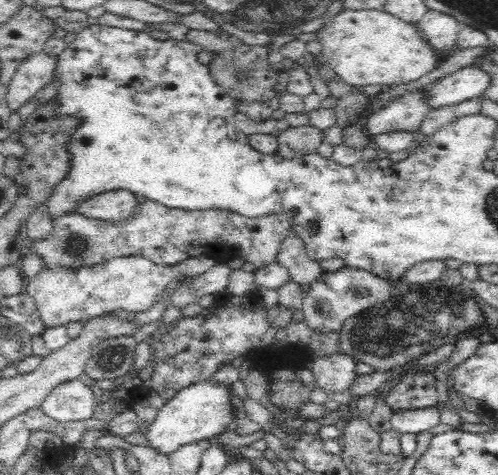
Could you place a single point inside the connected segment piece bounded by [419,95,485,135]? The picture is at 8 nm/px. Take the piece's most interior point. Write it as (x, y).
(437, 117)

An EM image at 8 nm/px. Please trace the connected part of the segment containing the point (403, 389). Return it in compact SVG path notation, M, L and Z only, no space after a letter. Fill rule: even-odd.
M434 372L402 378L402 382L384 394L383 401L391 411L436 406L438 392Z

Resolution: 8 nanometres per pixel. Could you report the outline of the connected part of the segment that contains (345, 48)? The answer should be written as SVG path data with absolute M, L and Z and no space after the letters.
M342 10L332 20L324 18L325 27L317 34L317 40L323 44L322 55L328 59L329 67L340 78L352 85L354 89L368 84L381 84L385 86L400 86L416 82L423 76L430 74L442 62L442 58L436 54L434 47L424 39L417 25L406 23L387 12L381 10Z

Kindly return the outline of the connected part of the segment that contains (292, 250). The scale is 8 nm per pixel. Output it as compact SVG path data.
M295 234L284 240L277 262L286 268L289 280L299 285L313 283L323 272L318 266L308 266L310 258L305 245Z

